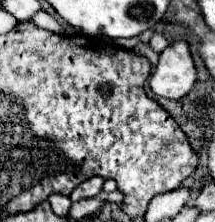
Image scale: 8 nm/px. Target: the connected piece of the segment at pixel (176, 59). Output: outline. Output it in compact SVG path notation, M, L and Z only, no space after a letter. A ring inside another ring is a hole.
M176 41L160 53L160 61L152 71L150 87L166 99L182 99L196 83L196 65L186 41Z

